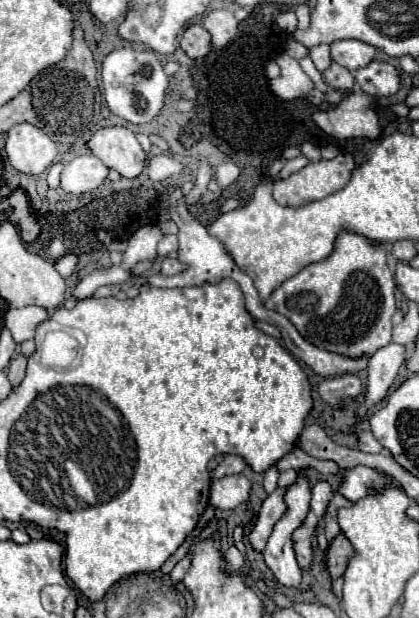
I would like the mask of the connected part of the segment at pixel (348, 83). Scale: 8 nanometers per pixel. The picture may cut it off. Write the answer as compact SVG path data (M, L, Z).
M335 61L329 65L329 69L323 71L323 81L325 81L325 85L335 87L335 89L353 89L355 87L353 75Z

